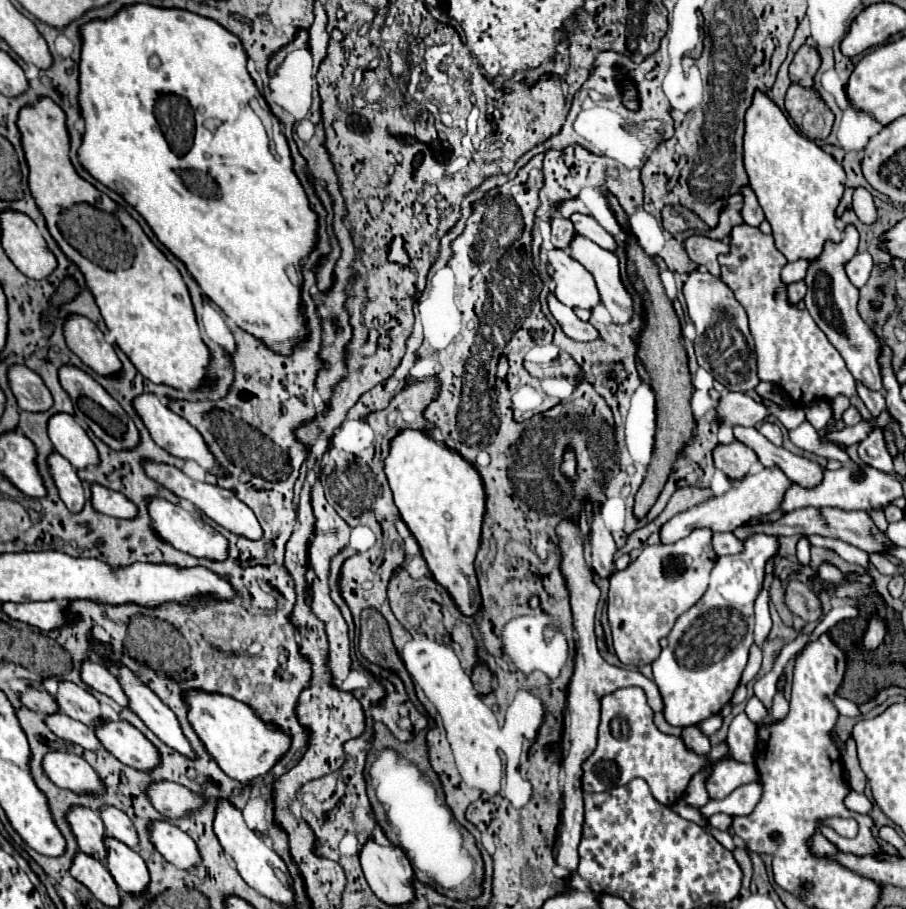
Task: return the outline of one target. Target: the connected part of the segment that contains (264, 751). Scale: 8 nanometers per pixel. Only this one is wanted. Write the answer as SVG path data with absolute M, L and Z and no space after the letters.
M190 690L186 692L184 700L190 706L190 724L204 742L210 756L228 776L242 784L268 774L274 764L288 754L292 746L290 734L282 732L270 722L264 722L248 704L238 702L230 696Z

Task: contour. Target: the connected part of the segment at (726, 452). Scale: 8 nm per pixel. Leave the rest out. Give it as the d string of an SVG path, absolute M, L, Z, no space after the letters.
M734 440L730 444L720 444L714 450L714 464L720 472L726 474L730 480L742 480L750 474L752 464L758 462L758 456L754 450L746 448L742 442Z

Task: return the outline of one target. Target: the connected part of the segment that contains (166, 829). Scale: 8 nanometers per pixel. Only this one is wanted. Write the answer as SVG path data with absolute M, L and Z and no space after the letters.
M168 820L152 824L150 840L156 846L156 850L176 868L190 870L202 862L196 842Z

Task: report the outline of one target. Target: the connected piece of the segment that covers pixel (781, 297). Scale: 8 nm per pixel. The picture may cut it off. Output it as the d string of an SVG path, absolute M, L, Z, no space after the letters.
M748 224L736 226L730 236L730 254L718 258L722 280L734 292L736 300L748 314L750 332L756 340L758 376L788 394L794 406L802 408L814 398L834 398L838 394L854 396L856 380L848 372L838 350L826 340L826 334L814 324L806 310L790 306L780 270L786 266L784 254L774 246L774 238Z

